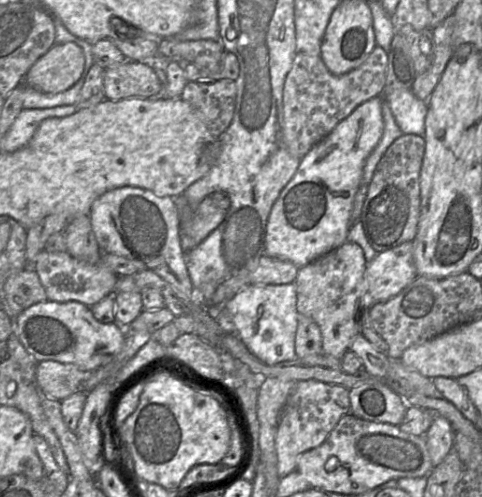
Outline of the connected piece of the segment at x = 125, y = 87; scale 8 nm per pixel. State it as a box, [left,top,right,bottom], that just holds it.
[104,60,163,100]

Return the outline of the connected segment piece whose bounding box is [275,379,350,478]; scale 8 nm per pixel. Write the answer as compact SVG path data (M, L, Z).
M314 379L296 382L281 413L275 438L279 477L285 477L294 471L297 457L321 445L340 418L348 412L350 412L349 389Z

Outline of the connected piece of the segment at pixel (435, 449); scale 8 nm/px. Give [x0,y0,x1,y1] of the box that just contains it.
[425,415,454,467]

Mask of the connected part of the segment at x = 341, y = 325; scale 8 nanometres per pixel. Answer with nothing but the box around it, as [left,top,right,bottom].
[294,241,369,360]

